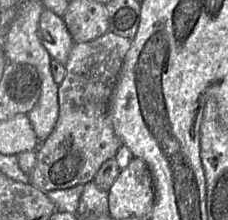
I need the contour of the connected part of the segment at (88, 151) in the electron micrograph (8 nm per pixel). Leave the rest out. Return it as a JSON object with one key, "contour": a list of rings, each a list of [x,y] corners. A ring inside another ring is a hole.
{"contour":[[[108,30],[92,41],[73,43],[64,64],[64,79],[58,85],[57,120],[49,136],[39,143],[37,162],[29,175],[30,184],[37,189],[50,192],[86,184],[122,145],[111,125],[108,108],[131,41]]]}

